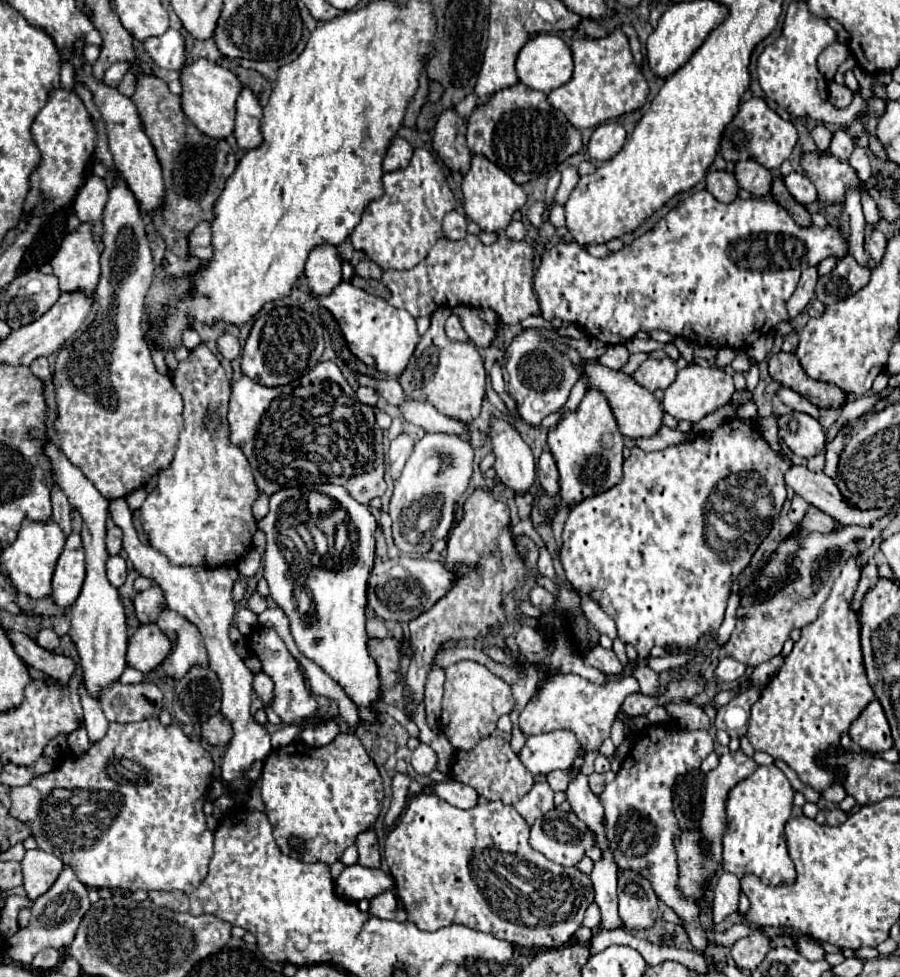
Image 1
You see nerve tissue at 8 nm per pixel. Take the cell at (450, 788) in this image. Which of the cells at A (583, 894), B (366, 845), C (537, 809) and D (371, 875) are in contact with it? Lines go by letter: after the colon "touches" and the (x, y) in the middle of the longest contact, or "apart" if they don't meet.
A: touches (453, 804)
B: apart
C: apart
D: apart

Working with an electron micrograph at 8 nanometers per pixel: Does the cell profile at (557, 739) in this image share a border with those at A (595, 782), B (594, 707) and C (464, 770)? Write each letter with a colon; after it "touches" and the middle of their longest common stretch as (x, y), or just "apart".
A: apart
B: touches (560, 728)
C: touches (525, 766)

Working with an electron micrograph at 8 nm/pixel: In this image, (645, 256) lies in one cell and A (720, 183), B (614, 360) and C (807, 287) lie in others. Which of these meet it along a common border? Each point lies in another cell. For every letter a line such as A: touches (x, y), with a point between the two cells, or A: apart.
A: touches (719, 200)
B: touches (616, 344)
C: touches (795, 288)

